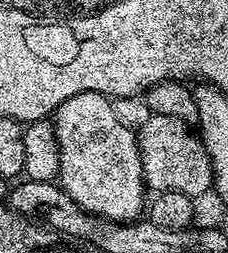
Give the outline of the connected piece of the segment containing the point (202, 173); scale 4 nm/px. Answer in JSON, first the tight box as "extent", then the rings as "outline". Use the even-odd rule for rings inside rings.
{"extent":[137,114,212,198],"outline":[[[152,114],[143,128],[138,130],[137,139],[143,163],[143,183],[152,193],[177,190],[181,194],[200,198],[212,191],[211,159],[192,125],[172,116]]]}

